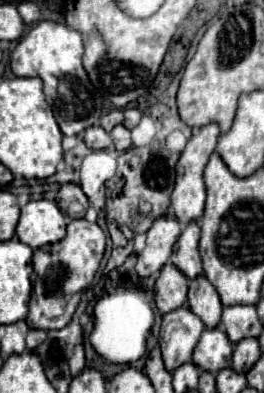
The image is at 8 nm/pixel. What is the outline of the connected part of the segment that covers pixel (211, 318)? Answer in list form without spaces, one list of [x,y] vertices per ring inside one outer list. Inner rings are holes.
[[[206,275],[190,279],[188,287],[188,305],[192,307],[192,311],[200,315],[206,327],[218,327],[222,315],[222,301],[216,287],[206,279]]]

